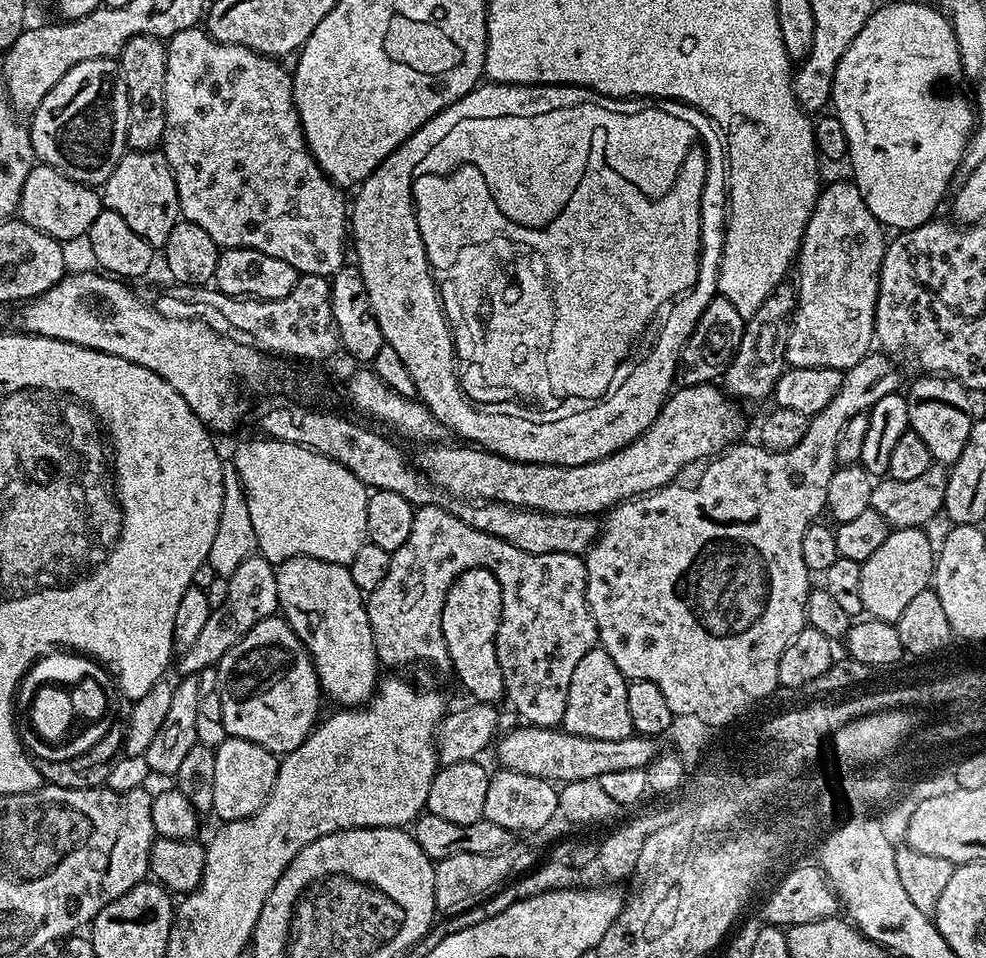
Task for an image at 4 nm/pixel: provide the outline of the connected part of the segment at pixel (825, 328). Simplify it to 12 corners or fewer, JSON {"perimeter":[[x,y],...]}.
{"perimeter":[[825,183],[794,264],[791,367],[873,351],[886,229]]}

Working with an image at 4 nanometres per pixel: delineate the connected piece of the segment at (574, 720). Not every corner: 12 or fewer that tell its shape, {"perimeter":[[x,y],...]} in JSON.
{"perimeter":[[602,647],[570,678],[563,731],[633,735],[629,681]]}

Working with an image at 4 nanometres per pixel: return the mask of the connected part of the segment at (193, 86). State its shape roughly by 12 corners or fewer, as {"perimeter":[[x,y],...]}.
{"perimeter":[[167,37],[183,219],[298,274],[345,267],[350,204],[279,59]]}

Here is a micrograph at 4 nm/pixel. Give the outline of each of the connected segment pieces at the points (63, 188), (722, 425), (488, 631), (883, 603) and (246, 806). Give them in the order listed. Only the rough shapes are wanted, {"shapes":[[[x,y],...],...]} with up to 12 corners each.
{"shapes":[[[33,164],[19,219],[55,240],[87,237],[95,187]],[[712,382],[677,387],[586,465],[456,442],[414,460],[453,498],[599,517],[743,437]],[[471,568],[442,606],[450,668],[473,701],[506,696],[498,578]],[[889,531],[860,565],[862,606],[895,624],[930,587],[934,540]],[[233,736],[215,748],[214,806],[241,820],[266,802],[277,753]]]}

